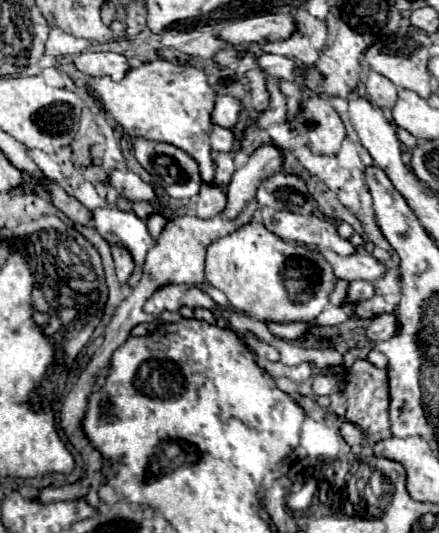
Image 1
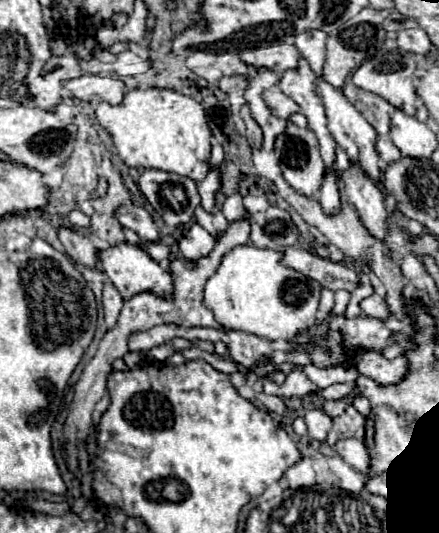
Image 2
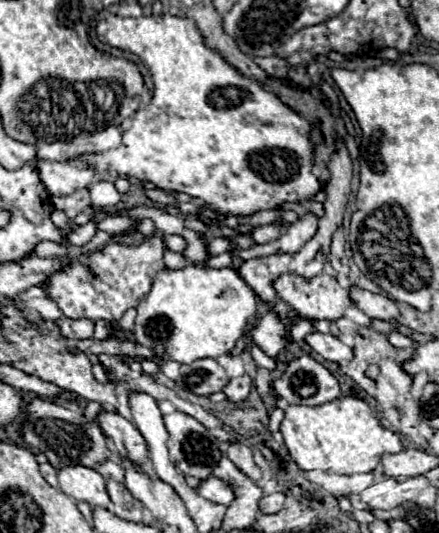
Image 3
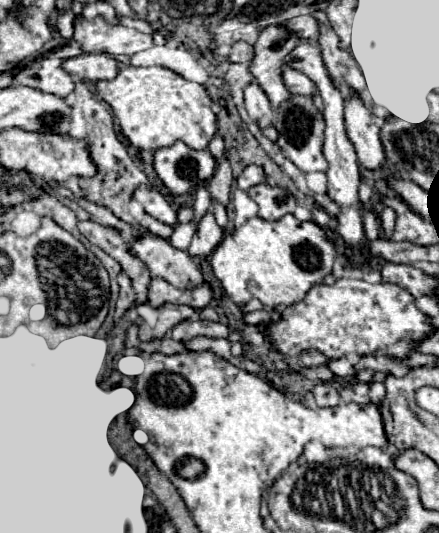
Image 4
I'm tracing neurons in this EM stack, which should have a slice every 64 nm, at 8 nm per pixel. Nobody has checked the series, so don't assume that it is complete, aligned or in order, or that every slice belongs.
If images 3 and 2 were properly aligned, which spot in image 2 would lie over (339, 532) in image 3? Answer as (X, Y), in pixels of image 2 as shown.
(175, 37)

